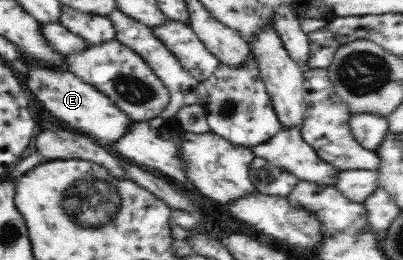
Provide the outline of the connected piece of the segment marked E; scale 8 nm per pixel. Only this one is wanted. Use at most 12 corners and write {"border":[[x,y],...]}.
{"border":[[28,64],[29,89],[55,118],[119,143],[136,121],[73,73]]}

